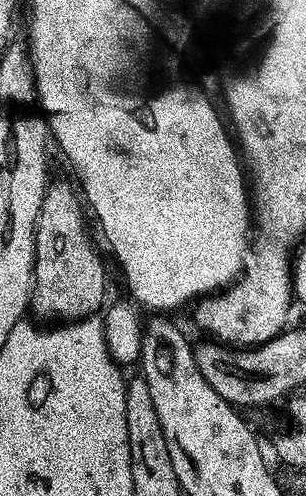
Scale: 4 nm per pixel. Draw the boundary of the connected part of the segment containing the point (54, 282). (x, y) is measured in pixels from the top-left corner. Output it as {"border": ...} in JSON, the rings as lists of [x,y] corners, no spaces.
{"border":[[[52,180],[35,220],[35,286],[31,288],[30,308],[33,313],[35,309],[36,318],[56,317],[59,323],[94,317],[108,300],[107,269],[91,242],[84,202],[72,185]]]}

